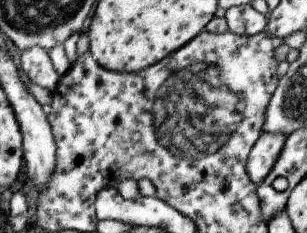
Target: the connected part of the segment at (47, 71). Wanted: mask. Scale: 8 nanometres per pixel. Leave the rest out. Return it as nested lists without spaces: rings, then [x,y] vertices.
[[[40,46],[22,51],[20,65],[31,82],[53,91],[59,80],[59,74],[52,66],[48,51]]]

